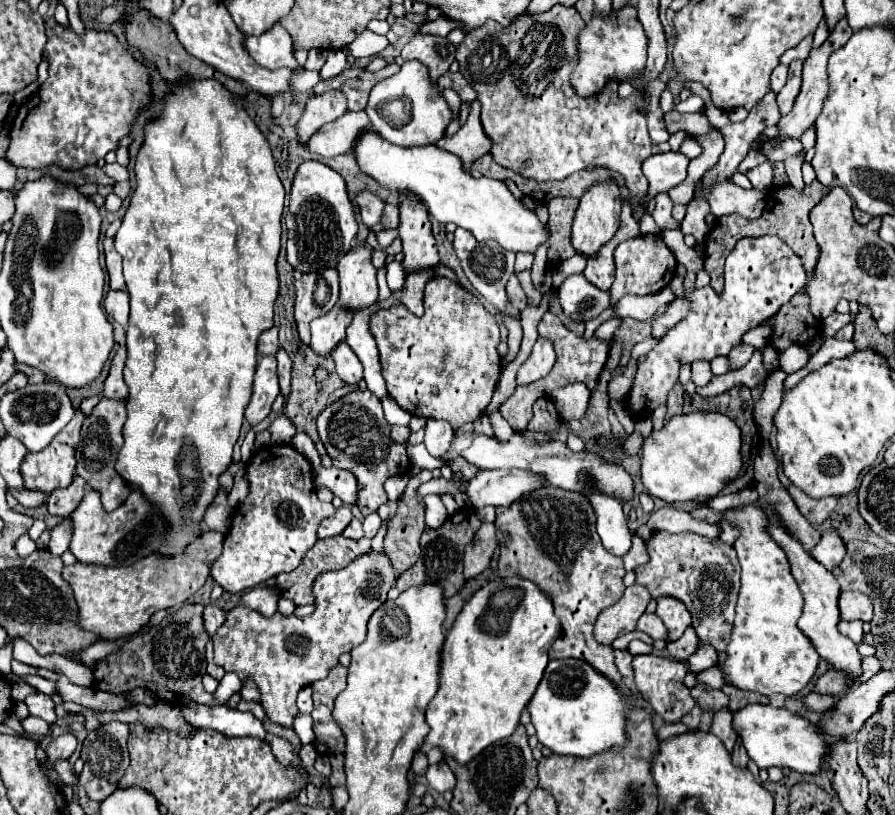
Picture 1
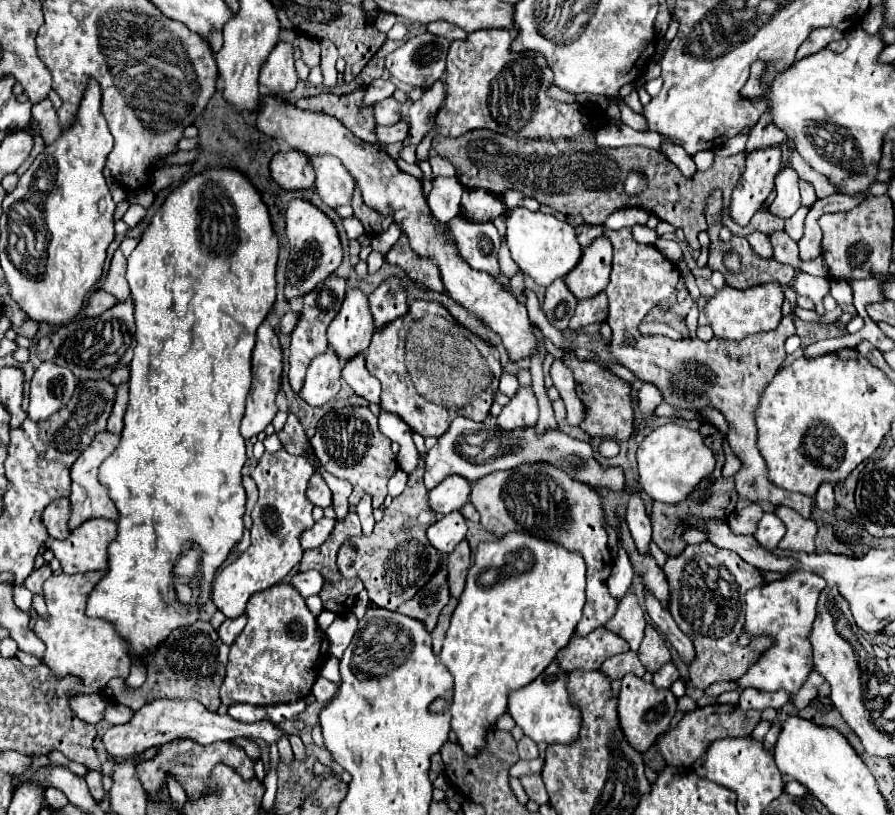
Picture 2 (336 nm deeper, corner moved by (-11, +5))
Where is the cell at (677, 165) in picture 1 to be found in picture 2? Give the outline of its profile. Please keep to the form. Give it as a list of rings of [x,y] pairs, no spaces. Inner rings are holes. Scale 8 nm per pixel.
[[[699,151],[699,153],[693,157],[693,161],[695,161],[695,165],[697,165],[697,171],[707,171],[707,167],[711,167],[713,159],[715,159],[715,153],[713,153],[713,151]]]

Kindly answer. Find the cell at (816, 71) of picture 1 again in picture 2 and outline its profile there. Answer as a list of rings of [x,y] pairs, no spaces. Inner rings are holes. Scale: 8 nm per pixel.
[[[779,145],[765,147],[763,151],[747,153],[747,167],[733,191],[729,205],[731,217],[739,225],[747,225],[755,211],[761,209],[765,199],[773,191],[775,175],[781,171],[783,151]]]

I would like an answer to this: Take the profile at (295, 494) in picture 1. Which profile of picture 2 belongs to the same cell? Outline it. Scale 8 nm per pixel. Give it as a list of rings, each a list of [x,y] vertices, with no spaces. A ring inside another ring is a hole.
[[[287,451],[265,453],[251,477],[259,487],[259,501],[251,513],[251,547],[237,557],[231,565],[227,565],[213,583],[211,599],[217,609],[225,613],[225,617],[239,617],[245,613],[247,599],[263,591],[275,583],[279,583],[303,557],[303,547],[299,543],[299,535],[305,529],[315,525],[313,521],[313,503],[307,499],[307,483],[313,473],[313,467],[301,455],[291,455]]]

